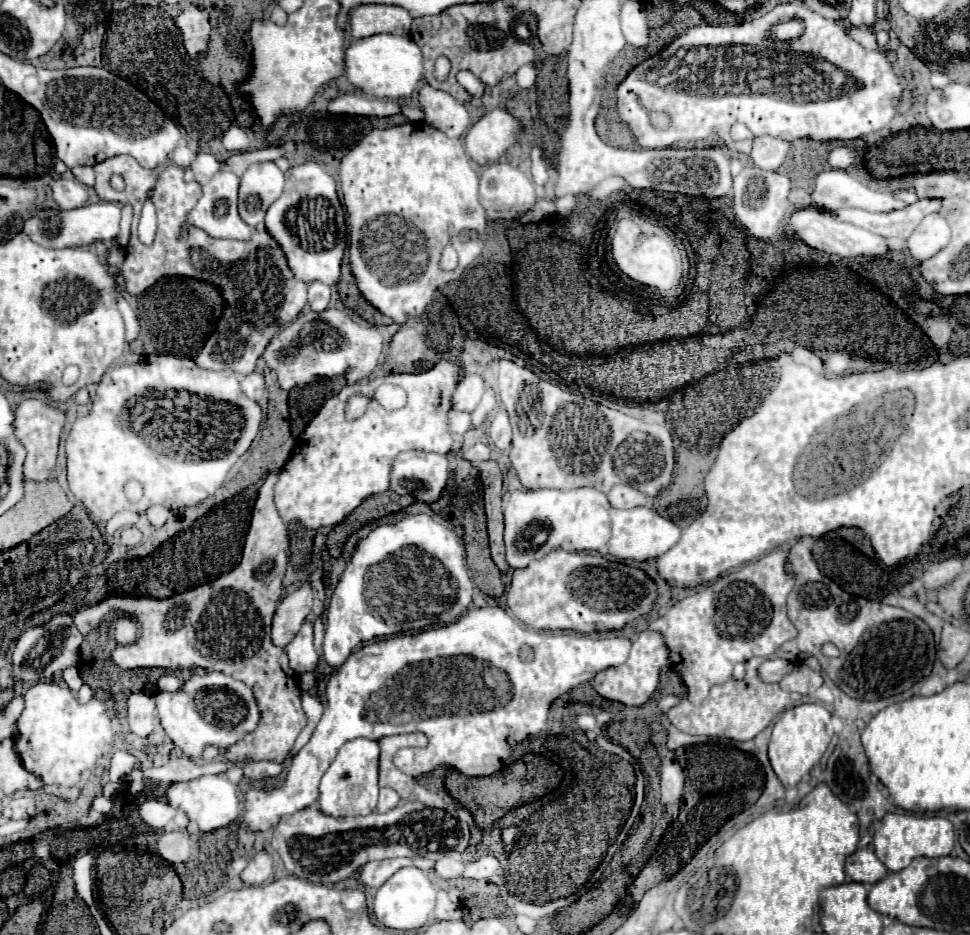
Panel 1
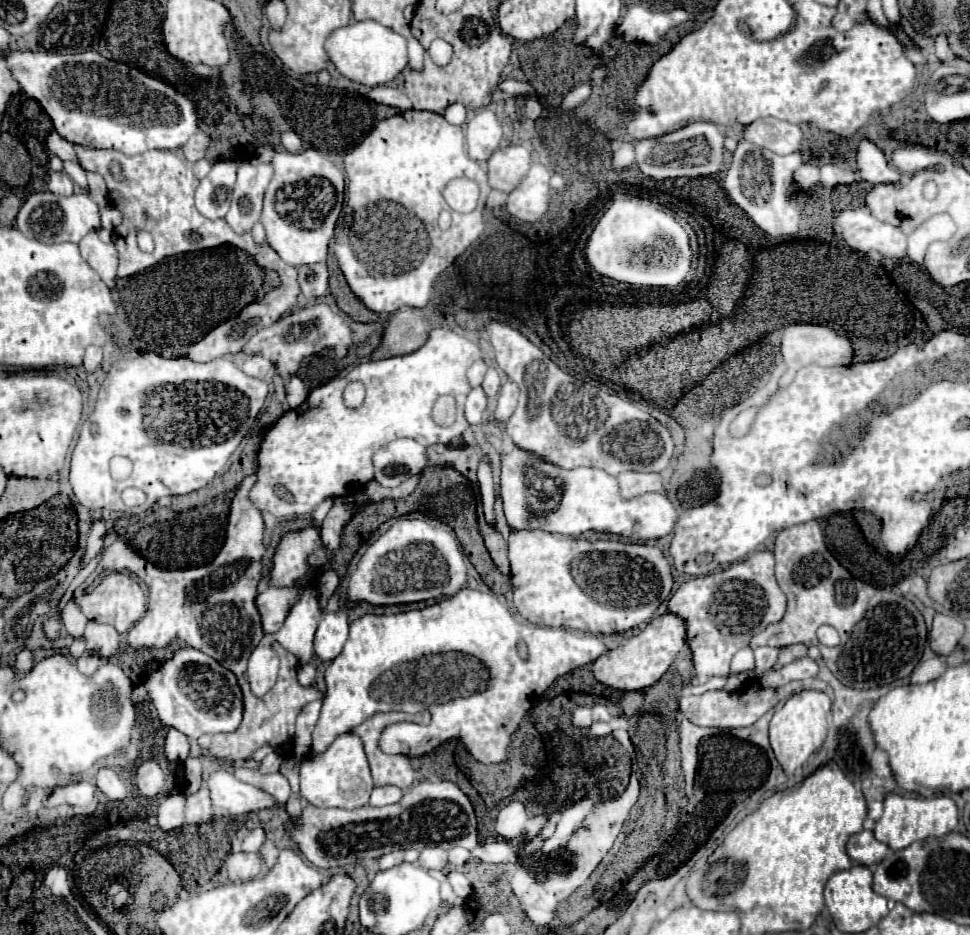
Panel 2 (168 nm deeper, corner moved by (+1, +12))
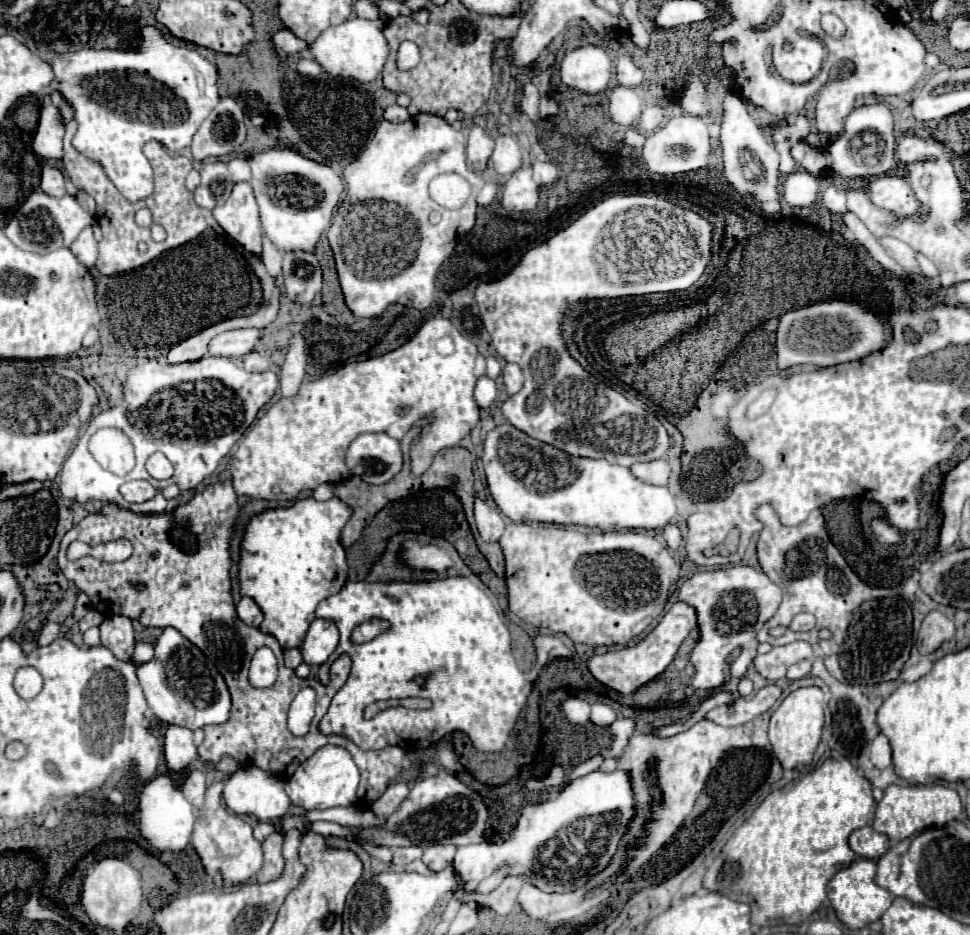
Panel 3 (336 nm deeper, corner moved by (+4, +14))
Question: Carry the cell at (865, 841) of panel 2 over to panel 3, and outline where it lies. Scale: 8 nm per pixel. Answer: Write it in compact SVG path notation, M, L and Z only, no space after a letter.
M870 826L858 828L850 834L850 848L860 858L878 860L890 846L890 840L884 834L874 832Z

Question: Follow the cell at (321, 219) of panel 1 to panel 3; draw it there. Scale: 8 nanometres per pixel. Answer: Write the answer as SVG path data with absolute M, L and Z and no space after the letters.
M266 150L260 152L256 156L250 158L250 166L252 166L252 188L260 206L260 218L262 218L262 228L266 232L266 236L272 240L272 244L282 250L304 250L304 252L312 252L322 236L322 232L330 226L330 218L332 212L344 192L344 180L338 172L332 170L332 166L328 166L326 162L316 162L310 158L304 158L300 152L296 150Z

